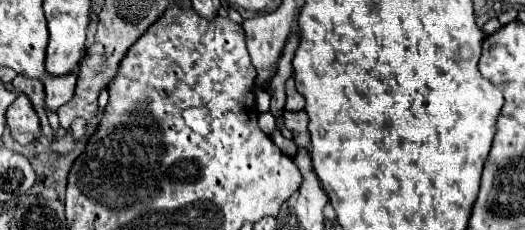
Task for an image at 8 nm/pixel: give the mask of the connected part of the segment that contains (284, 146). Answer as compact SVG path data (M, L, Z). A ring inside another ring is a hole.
M278 129L273 132L271 139L282 152L293 158L295 152L297 152L297 147L293 140L285 138Z

